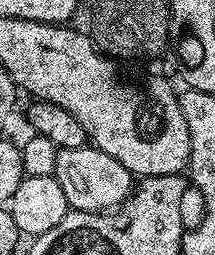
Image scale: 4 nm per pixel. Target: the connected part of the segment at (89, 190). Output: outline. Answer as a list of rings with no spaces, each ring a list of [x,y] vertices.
[[[83,146],[80,148],[59,148],[56,154],[54,176],[64,190],[67,205],[75,212],[109,212],[122,207],[135,187],[135,177],[116,158],[108,158],[99,148]]]

